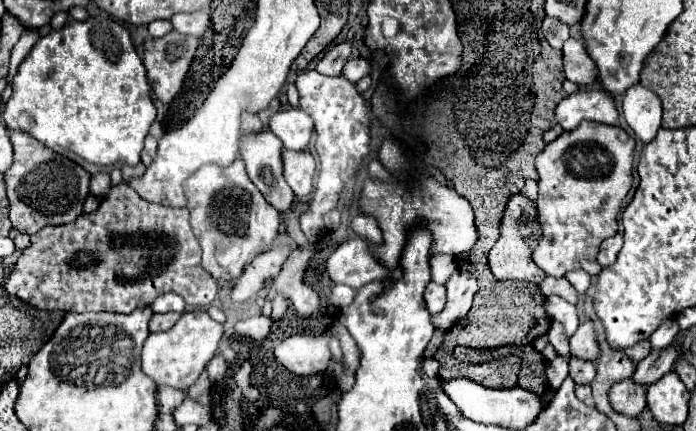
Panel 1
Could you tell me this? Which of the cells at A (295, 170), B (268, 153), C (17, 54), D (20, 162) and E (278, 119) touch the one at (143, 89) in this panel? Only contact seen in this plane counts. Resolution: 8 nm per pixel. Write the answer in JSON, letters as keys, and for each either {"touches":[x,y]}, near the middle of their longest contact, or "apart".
{"A":"apart","B":"apart","C":{"touches":[23,59]},"D":{"touches":[36,139]},"E":"apart"}

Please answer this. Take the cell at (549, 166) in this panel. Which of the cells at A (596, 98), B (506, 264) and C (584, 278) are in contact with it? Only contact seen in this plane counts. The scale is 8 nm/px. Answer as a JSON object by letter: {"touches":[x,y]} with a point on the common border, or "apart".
{"A":{"touches":[593,121]},"B":{"touches":[538,241]},"C":{"touches":[571,270]}}

